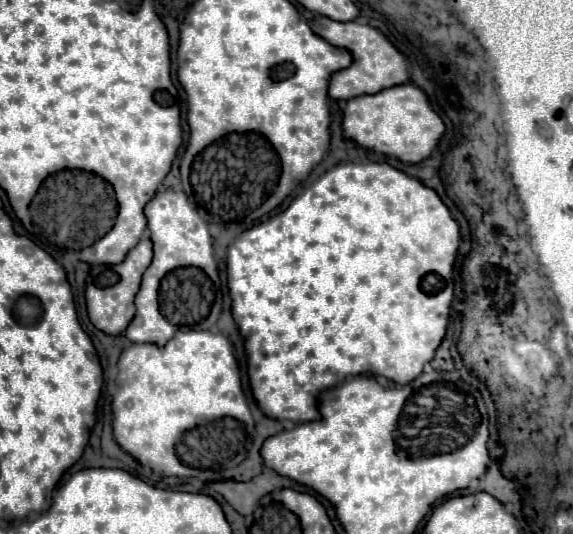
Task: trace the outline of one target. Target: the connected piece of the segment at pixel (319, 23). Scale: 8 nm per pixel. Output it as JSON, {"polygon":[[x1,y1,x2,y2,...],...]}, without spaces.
{"polygon":[[317,16,311,22,315,34,323,36,333,46,343,46,353,54,353,64,341,72,335,72,329,82,329,96,335,100,351,100,361,94,377,94,385,88,409,82,407,58,377,30,357,22,337,22,327,16]]}

